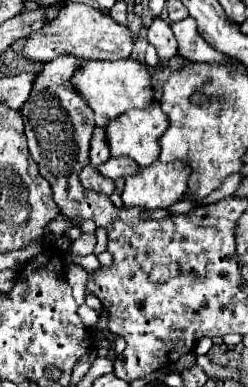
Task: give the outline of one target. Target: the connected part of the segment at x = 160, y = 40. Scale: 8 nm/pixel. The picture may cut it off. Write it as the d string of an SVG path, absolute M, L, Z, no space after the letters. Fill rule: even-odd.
M154 18L152 26L148 28L148 42L156 46L160 62L168 62L178 50L178 44L176 44L176 38L172 34L172 28L162 18Z

